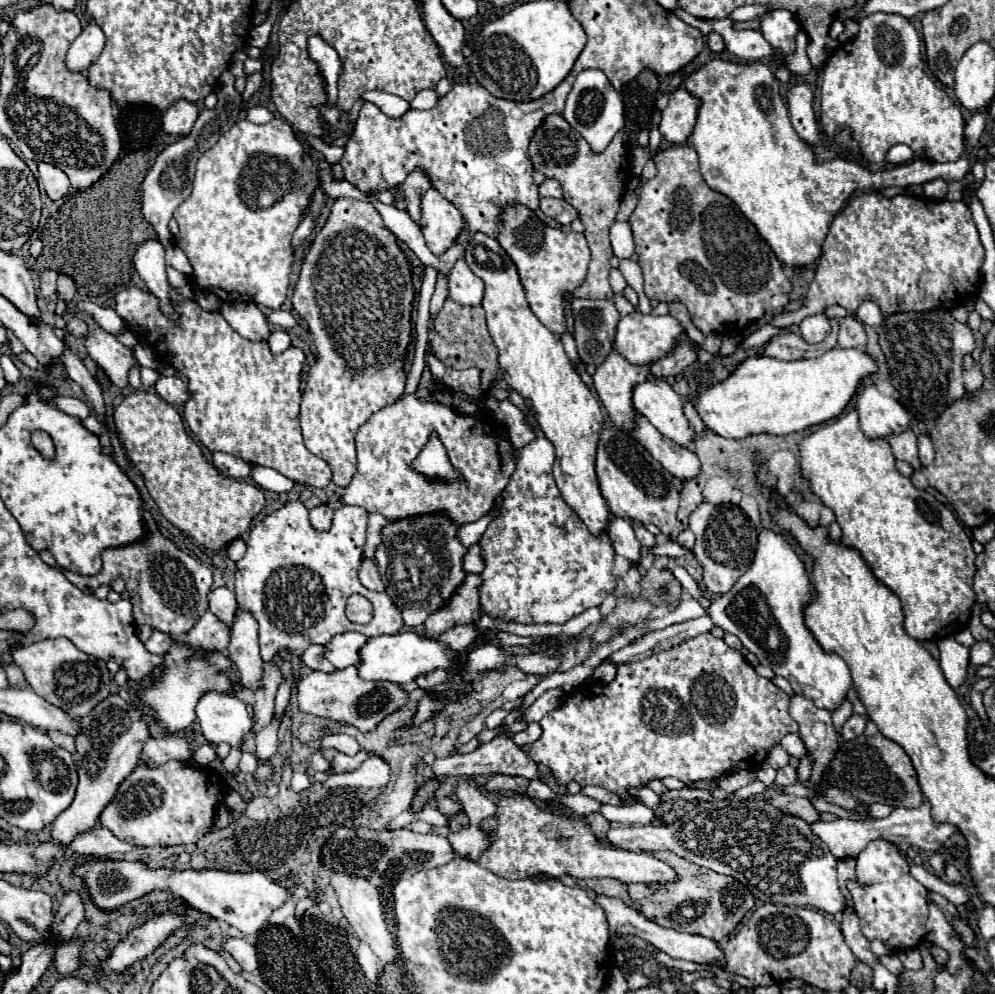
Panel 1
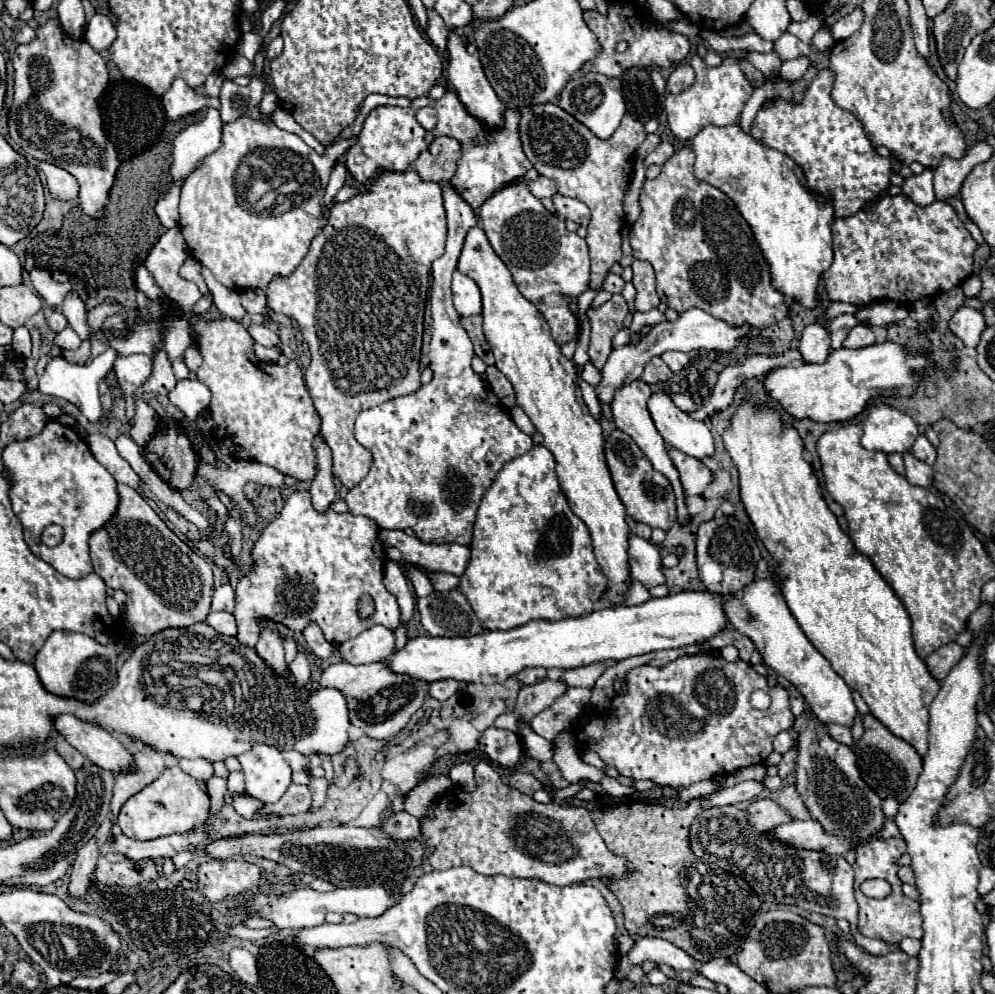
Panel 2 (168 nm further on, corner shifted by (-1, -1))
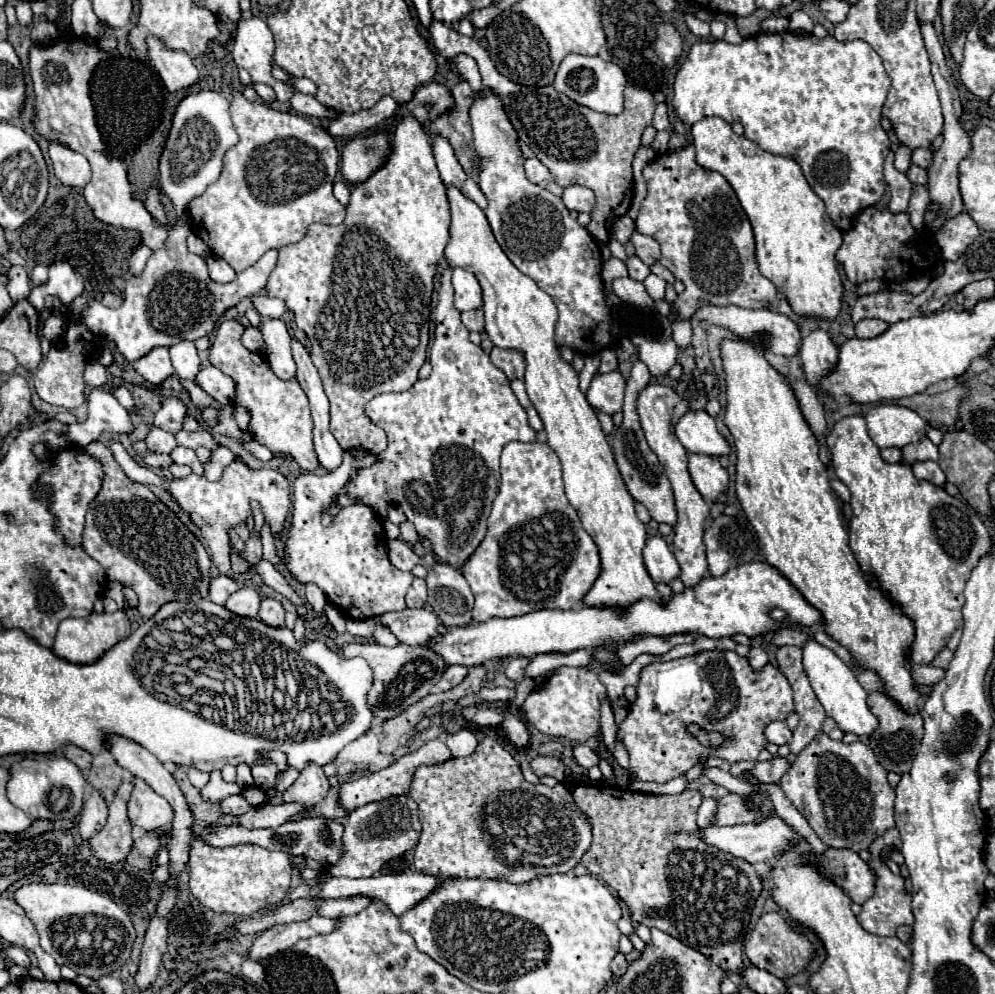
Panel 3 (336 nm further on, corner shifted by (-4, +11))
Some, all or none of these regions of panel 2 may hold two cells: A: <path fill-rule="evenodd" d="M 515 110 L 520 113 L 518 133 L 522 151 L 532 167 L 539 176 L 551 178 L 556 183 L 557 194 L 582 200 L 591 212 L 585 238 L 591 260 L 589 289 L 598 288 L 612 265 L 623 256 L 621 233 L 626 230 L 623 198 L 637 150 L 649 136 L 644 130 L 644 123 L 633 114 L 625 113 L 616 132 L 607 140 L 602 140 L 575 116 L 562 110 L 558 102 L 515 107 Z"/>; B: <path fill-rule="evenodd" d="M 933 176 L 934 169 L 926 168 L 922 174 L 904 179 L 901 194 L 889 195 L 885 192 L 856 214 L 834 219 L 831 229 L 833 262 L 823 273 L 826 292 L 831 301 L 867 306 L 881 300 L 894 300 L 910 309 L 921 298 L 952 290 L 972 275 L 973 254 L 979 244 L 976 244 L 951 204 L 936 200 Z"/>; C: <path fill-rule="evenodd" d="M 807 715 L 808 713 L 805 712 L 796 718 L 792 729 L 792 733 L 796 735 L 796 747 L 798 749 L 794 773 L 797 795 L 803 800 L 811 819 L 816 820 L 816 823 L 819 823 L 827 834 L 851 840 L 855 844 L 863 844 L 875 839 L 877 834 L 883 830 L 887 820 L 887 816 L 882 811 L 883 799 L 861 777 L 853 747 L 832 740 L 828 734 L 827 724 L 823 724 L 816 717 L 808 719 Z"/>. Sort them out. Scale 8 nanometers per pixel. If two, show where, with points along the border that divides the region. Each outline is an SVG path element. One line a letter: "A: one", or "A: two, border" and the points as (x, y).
A: one
B: two, border (901, 193), (903, 192), (920, 205), (927, 205), (936, 200)
C: one

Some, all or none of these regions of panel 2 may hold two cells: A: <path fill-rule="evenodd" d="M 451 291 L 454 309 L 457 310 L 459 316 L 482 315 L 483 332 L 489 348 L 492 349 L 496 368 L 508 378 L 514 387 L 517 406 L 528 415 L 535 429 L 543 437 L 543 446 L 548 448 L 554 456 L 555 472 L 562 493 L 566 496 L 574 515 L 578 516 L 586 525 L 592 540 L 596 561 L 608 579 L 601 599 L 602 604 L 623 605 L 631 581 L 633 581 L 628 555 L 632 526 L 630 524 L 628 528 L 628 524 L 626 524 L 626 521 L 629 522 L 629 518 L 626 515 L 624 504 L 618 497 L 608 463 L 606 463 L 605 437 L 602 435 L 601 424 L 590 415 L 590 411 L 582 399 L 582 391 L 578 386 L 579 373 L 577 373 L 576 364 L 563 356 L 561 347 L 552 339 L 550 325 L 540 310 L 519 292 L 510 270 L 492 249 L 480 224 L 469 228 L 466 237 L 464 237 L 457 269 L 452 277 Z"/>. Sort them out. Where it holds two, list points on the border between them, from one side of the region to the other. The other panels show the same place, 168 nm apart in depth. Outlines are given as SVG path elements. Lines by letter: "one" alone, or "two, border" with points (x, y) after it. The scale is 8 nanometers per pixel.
A: two, border (456, 269), (467, 275), (479, 290), (481, 314)

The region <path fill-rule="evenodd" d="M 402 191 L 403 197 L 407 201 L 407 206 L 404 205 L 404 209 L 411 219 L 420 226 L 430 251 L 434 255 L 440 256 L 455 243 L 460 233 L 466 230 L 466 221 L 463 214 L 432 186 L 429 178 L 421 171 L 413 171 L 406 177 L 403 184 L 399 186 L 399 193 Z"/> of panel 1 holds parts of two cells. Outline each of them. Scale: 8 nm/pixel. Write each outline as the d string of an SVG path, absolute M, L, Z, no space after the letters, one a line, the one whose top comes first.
M421 171L410 173L403 184L399 186L399 193L403 191L403 197L407 201L407 206L404 205L404 209L416 224L422 217L421 199L431 187L431 181Z
M433 186L421 199L422 217L418 225L426 245L434 255L440 256L466 230L463 214L447 201Z

